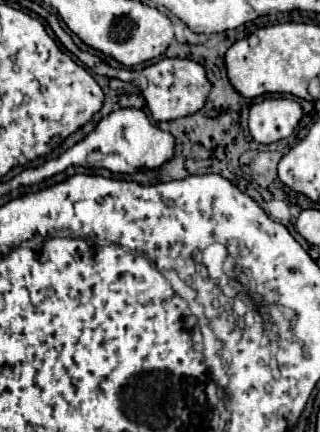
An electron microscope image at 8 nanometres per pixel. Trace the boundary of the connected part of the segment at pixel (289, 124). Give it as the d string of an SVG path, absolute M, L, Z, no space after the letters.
M288 97L264 99L250 107L248 129L256 143L274 143L292 135L302 119L302 107Z

